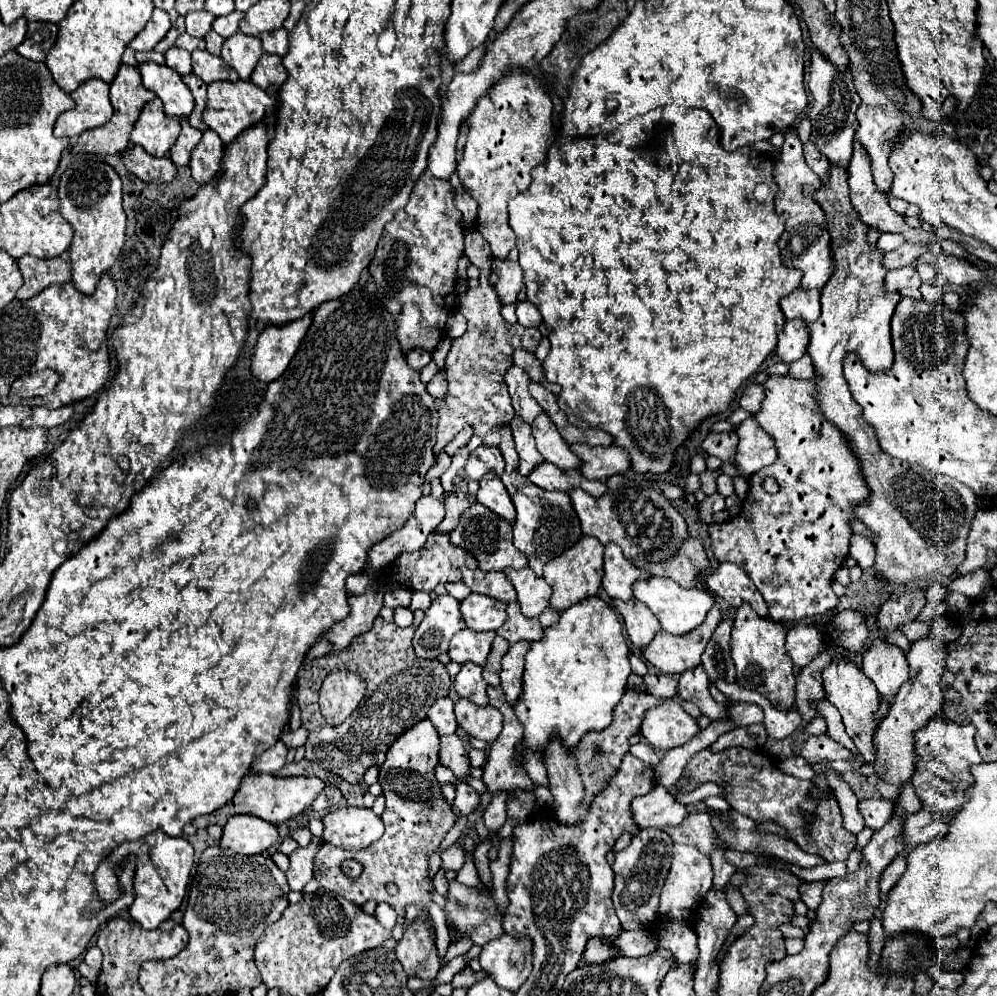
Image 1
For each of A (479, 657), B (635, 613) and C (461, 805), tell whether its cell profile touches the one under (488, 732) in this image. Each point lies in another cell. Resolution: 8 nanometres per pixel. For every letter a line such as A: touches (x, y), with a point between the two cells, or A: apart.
A: apart
B: apart
C: apart

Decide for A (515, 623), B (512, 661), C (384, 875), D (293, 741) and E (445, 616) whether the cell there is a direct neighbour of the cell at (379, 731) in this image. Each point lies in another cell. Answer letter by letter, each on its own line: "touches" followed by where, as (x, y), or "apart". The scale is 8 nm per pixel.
A: apart
B: apart
C: touches (398, 739)
D: touches (307, 734)
E: touches (417, 655)

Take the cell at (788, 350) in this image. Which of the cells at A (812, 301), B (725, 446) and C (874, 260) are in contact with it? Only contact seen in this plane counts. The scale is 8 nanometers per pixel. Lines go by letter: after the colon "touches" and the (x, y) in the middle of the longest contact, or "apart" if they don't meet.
A: touches (798, 319)
B: apart
C: touches (808, 338)

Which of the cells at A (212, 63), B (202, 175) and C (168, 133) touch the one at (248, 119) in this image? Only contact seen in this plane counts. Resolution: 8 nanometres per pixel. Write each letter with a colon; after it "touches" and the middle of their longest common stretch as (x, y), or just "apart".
A: touches (221, 80)
B: touches (217, 136)
C: apart

